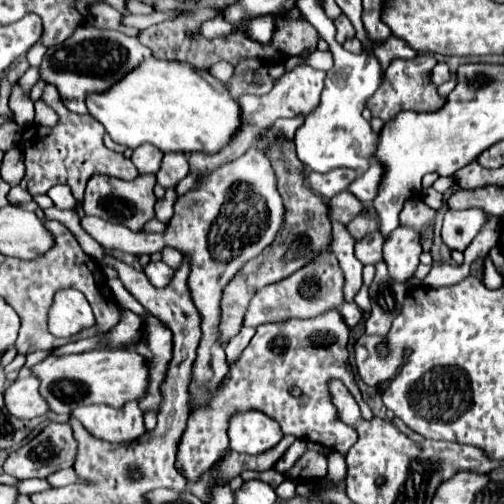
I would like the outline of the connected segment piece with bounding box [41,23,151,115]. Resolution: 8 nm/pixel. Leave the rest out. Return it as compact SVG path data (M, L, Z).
M81 23L69 39L45 53L41 63L41 79L53 83L59 89L61 99L69 111L87 115L89 111L85 105L85 97L89 93L105 93L105 89L113 87L117 81L121 81L121 77L125 77L149 57L151 51L135 37L129 37L115 29L97 29L89 23Z

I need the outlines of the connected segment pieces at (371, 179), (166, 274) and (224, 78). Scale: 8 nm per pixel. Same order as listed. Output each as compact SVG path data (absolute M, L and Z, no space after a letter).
M375 161L371 163L369 171L359 175L357 181L353 181L353 185L349 187L349 191L363 203L371 203L373 197L377 195L377 189L381 185L381 177L383 177L383 169L381 169L381 163Z
M149 261L143 267L143 271L149 277L149 281L151 281L153 287L165 287L173 279L173 269L169 265L165 265L163 261Z
M220 61L209 69L209 72L223 83L229 82L234 75L234 67L226 61Z

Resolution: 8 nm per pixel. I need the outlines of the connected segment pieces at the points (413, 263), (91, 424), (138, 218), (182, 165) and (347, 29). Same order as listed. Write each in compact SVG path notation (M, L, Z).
M399 225L383 245L389 275L395 281L409 281L419 265L421 251L421 235L409 225Z
M127 403L121 411L107 405L77 407L73 415L93 437L109 443L129 443L145 433L143 413L137 403Z
M153 173L139 175L133 181L121 181L121 179L107 177L107 175L93 175L87 183L87 189L85 189L83 209L87 215L95 215L95 217L101 217L105 221L121 223L133 231L139 231L149 219L155 217L153 205L157 199L153 195L153 187L155 187L155 175Z
M165 153L163 163L157 171L157 183L161 187L175 187L189 173L187 157L181 153Z
M341 13L337 19L333 19L333 23L335 23L335 29L337 29L337 33L335 33L337 43L343 43L345 39L355 35L355 29L353 29L353 25L351 25L351 21L345 13Z

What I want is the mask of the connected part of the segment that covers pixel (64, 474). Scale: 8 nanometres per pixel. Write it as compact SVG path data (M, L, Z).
M73 469L57 471L57 473L53 473L53 475L49 475L49 477L47 477L47 483L49 483L51 487L65 487L65 485L75 483L75 481L77 481L77 475L75 475L75 471L73 471Z

